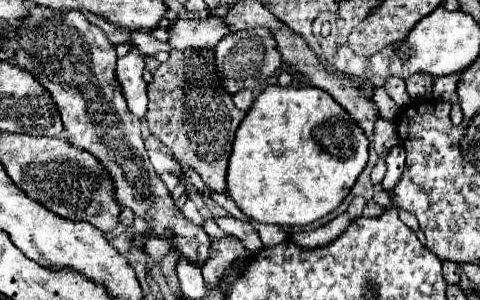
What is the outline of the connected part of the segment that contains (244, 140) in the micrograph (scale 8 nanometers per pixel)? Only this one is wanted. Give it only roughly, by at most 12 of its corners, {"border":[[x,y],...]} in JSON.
{"border":[[268,86],[228,194],[264,224],[334,212],[368,162],[322,88]]}

